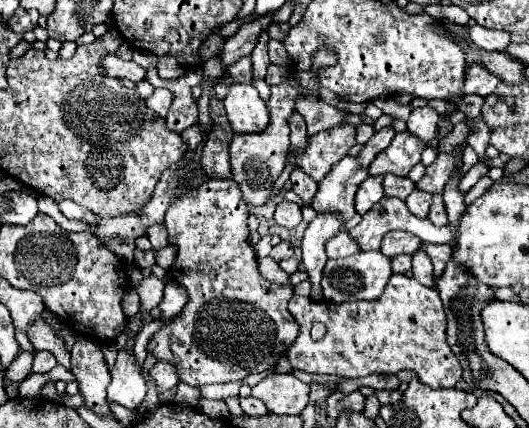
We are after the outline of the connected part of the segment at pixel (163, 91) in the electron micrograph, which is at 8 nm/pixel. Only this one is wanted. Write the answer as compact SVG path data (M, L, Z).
M157 88L155 92L153 92L153 96L151 98L147 98L145 102L147 102L147 106L151 108L151 110L155 110L159 116L167 116L167 110L169 110L169 106L171 106L171 102L173 102L173 92L169 92L167 88Z

